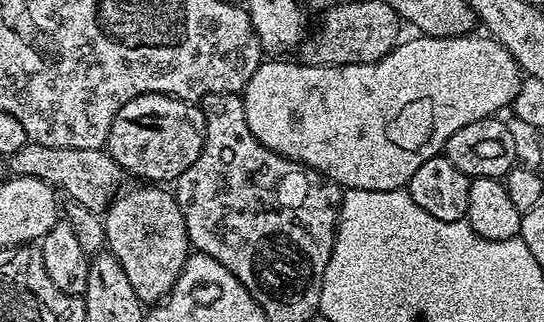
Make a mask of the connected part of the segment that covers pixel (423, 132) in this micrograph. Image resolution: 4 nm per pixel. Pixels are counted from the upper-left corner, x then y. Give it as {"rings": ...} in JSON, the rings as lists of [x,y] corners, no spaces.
{"rings":[[[471,33],[468,35],[457,35],[456,37],[432,37],[422,35],[399,42],[397,47],[393,47],[380,61],[375,63],[357,63],[356,65],[344,65],[343,67],[313,67],[301,61],[294,63],[270,63],[264,61],[252,73],[252,77],[246,82],[244,90],[241,92],[244,101],[244,117],[248,119],[248,129],[268,149],[272,149],[277,155],[282,155],[285,159],[291,159],[293,163],[300,163],[303,167],[310,167],[313,171],[319,171],[322,175],[327,175],[334,180],[339,187],[355,191],[364,189],[365,191],[401,191],[409,184],[412,173],[424,165],[424,161],[439,158],[445,152],[448,137],[456,133],[464,125],[472,125],[472,121],[489,119],[499,114],[501,107],[509,108],[518,95],[518,90],[522,88],[524,72],[519,67],[518,62],[500,45],[495,39],[487,37],[485,34]]]}

